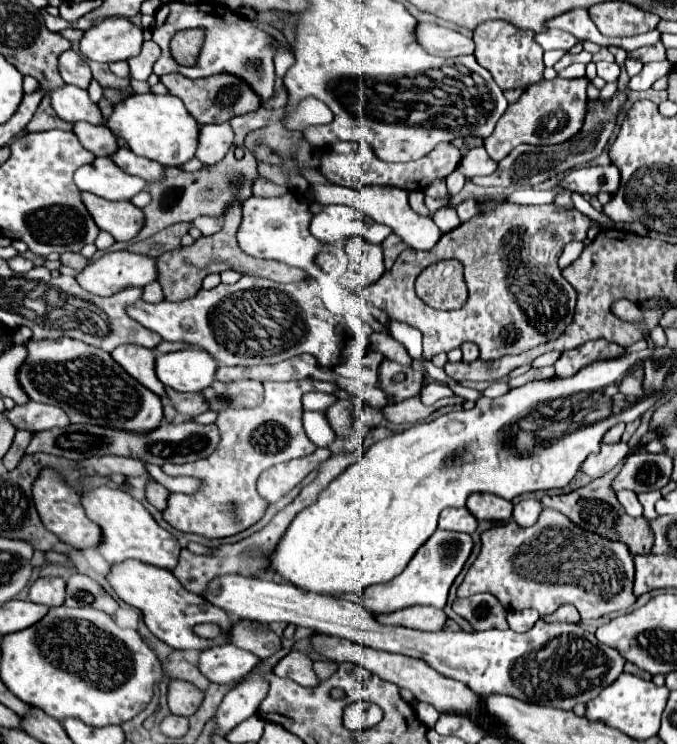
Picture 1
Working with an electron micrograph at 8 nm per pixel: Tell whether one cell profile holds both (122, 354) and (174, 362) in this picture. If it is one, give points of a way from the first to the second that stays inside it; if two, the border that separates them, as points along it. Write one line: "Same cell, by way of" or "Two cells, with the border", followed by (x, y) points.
Two cells, with the border (156, 354), (156, 361), (154, 366), (155, 373), (157, 374), (159, 381), (161, 381), (163, 385), (166, 385), (166, 388)

